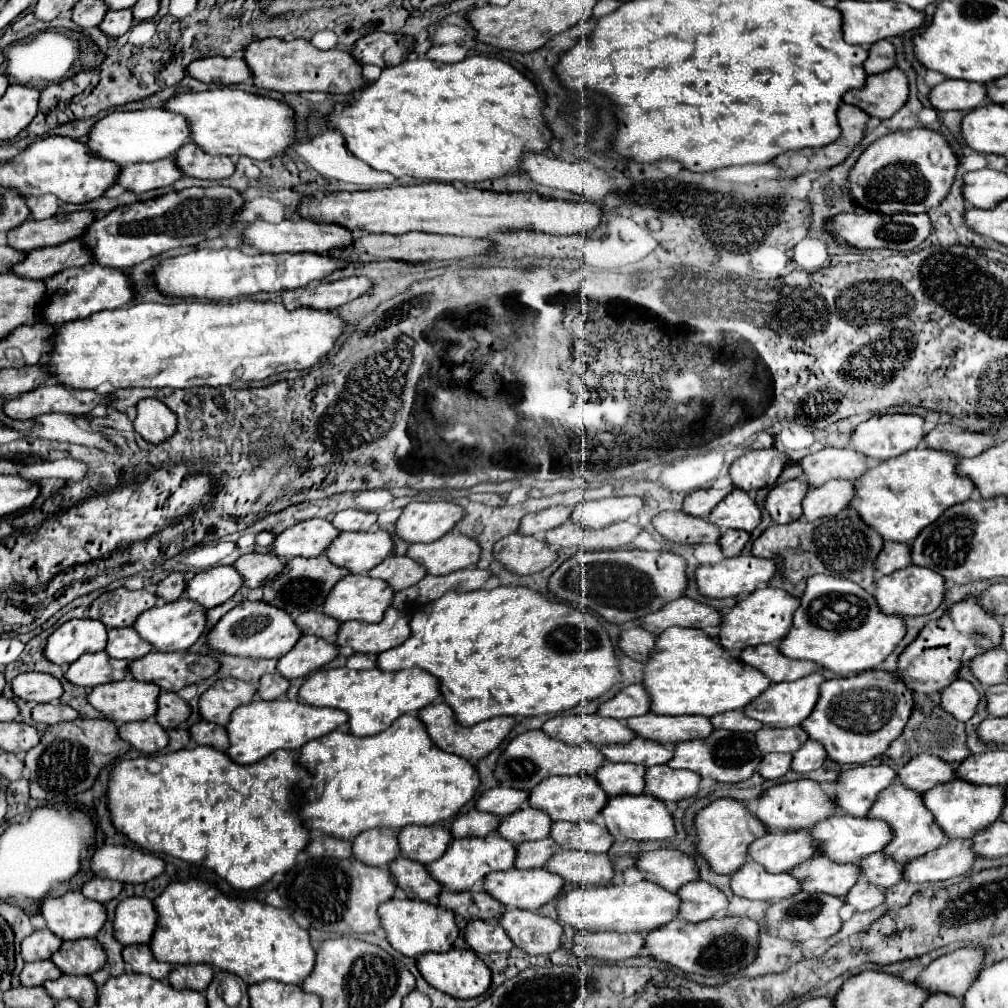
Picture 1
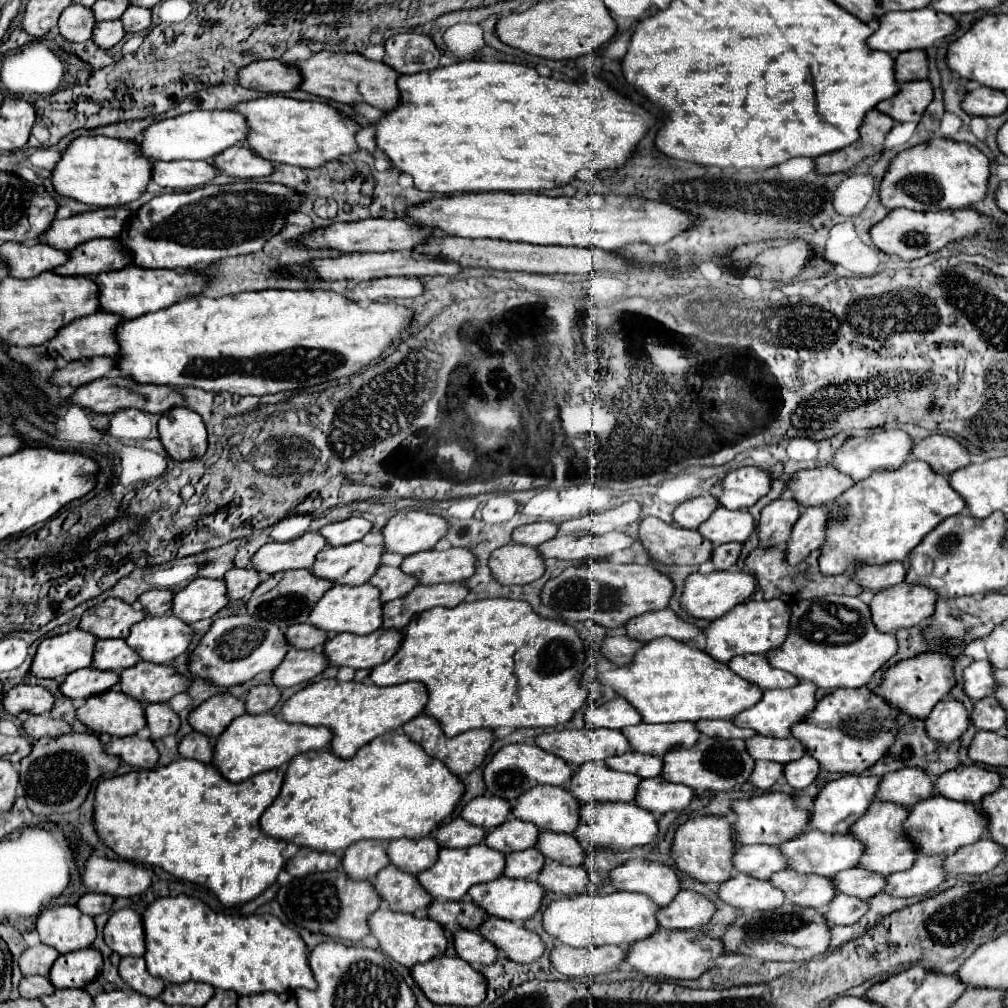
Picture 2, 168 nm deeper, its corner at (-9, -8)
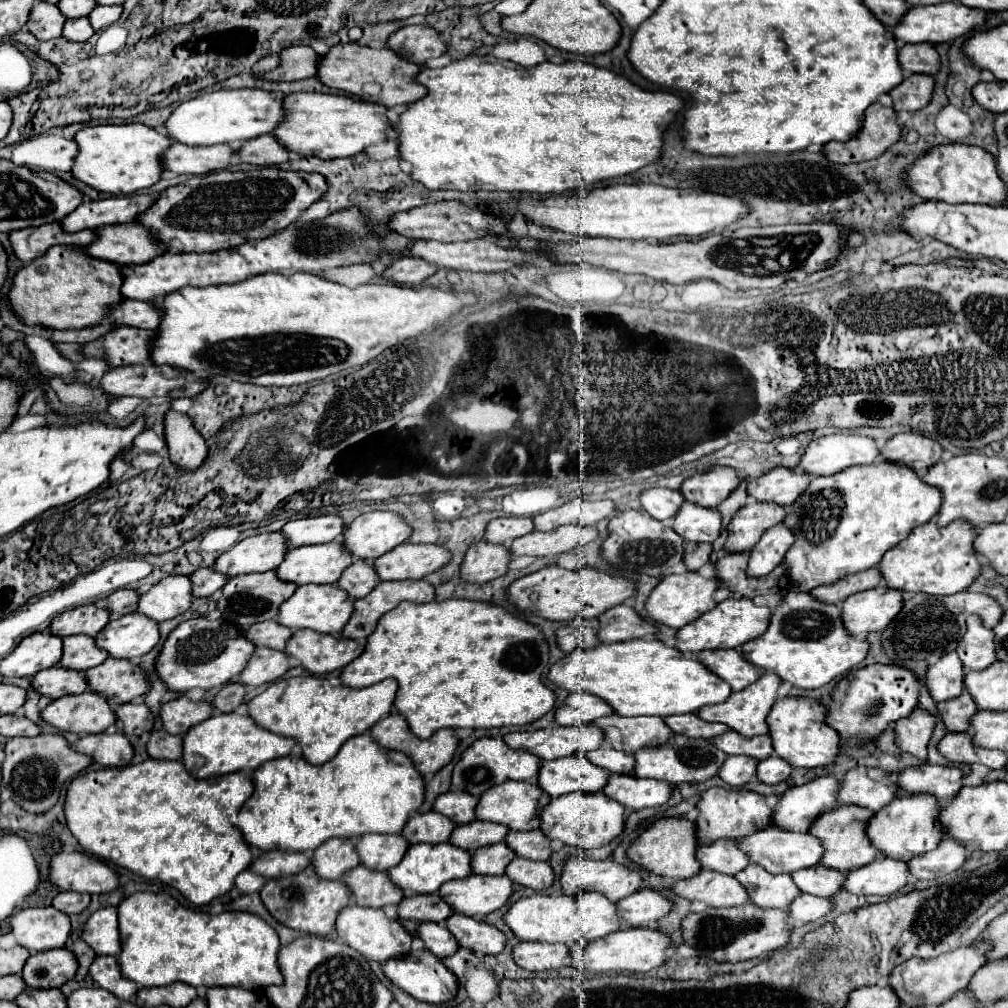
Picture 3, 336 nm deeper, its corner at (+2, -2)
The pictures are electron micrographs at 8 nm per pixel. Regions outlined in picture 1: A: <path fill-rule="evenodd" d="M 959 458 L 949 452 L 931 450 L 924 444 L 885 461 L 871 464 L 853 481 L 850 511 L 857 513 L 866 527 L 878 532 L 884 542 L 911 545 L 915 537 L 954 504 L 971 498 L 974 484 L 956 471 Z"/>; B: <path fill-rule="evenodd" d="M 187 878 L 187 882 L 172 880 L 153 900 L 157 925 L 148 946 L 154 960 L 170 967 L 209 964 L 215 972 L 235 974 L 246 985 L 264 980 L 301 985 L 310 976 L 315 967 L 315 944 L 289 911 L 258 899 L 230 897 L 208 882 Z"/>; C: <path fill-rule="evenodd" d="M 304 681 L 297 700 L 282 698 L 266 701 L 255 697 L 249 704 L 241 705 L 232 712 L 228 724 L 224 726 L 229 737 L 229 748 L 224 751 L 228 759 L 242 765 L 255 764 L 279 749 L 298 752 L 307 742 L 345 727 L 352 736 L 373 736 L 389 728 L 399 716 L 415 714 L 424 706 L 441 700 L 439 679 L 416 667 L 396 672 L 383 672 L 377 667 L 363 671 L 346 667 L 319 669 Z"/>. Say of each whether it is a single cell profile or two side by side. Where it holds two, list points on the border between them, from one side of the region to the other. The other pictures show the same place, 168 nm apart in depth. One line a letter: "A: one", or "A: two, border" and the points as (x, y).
A: one
B: one
C: two, border (297, 699), (302, 700), (308, 705), (340, 709), (347, 716), (346, 727)

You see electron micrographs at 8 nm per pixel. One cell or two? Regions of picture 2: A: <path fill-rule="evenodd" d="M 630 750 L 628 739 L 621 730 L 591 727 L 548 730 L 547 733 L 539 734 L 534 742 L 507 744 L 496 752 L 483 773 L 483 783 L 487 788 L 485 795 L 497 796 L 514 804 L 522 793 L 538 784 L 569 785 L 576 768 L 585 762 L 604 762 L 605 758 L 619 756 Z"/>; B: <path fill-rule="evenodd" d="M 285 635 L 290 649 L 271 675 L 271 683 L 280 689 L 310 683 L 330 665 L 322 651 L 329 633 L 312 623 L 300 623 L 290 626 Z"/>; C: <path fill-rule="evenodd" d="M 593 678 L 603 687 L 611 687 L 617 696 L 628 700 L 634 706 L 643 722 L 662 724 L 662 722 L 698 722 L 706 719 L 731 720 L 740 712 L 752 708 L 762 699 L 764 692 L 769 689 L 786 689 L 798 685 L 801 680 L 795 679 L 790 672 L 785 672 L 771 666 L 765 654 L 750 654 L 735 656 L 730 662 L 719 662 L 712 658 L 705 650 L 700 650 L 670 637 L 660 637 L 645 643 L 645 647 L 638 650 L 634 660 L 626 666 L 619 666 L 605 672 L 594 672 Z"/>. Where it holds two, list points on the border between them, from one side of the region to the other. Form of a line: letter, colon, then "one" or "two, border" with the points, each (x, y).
A: two, border (533, 742), (565, 759), (575, 768)
B: two, border (290, 647), (302, 649), (316, 648), (321, 650)
C: two, border (727, 663), (733, 671), (744, 679), (755, 683), (764, 691)

